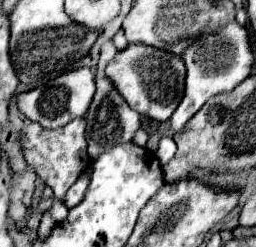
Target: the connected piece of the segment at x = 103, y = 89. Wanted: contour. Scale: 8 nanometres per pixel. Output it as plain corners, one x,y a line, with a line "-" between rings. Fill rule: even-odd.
105,42
103,48
101,48
101,58
99,58
99,66
97,66
97,74
95,74
95,80
97,80
97,92
93,96
93,102
91,102
91,108
89,112
85,114
85,120
87,120
87,144
89,144
89,156
91,160
95,160
99,154
107,152
109,148
117,146
117,144
123,144
123,142
131,142
133,134
137,132
137,128
141,126
141,116
129,108
129,104
121,98
121,94
117,92
115,84
105,76
105,66
115,58
117,54
117,48
113,42

